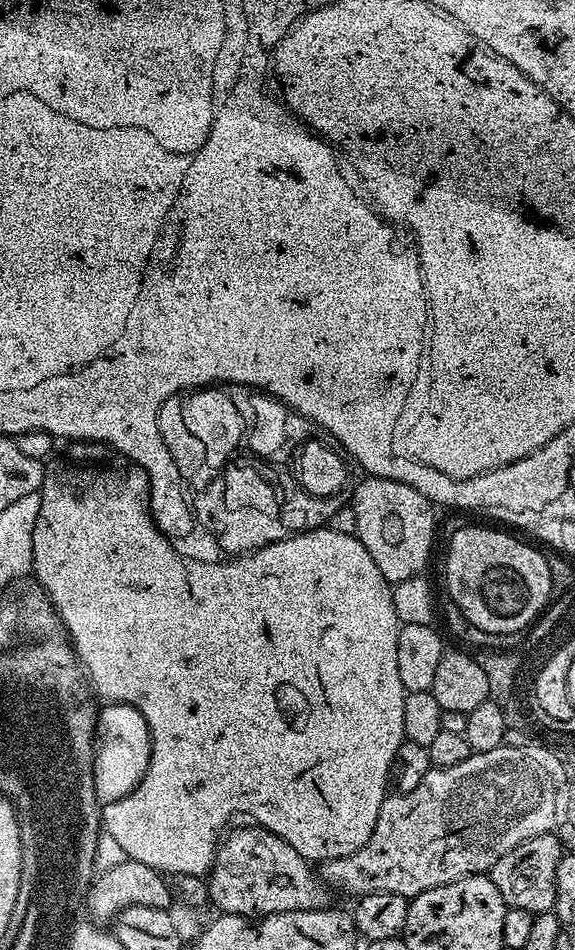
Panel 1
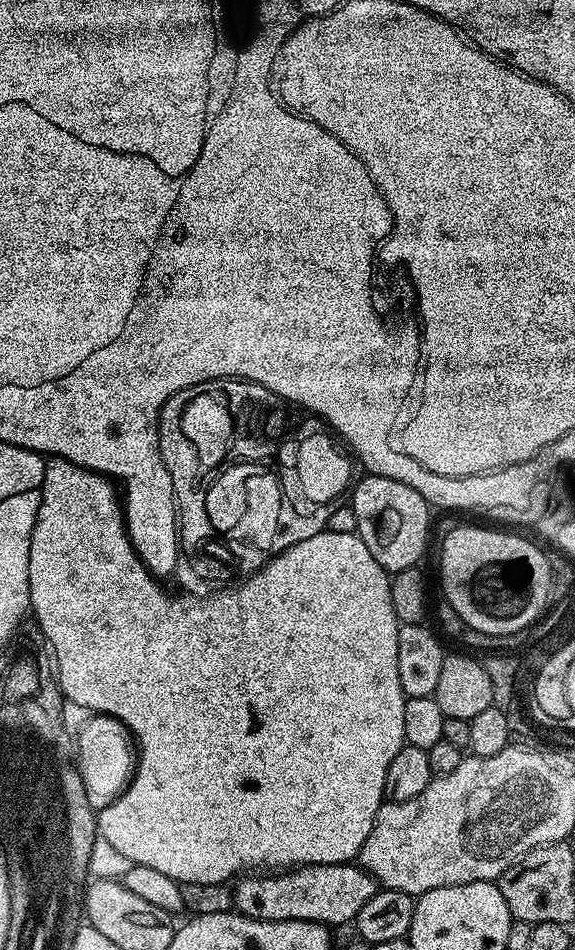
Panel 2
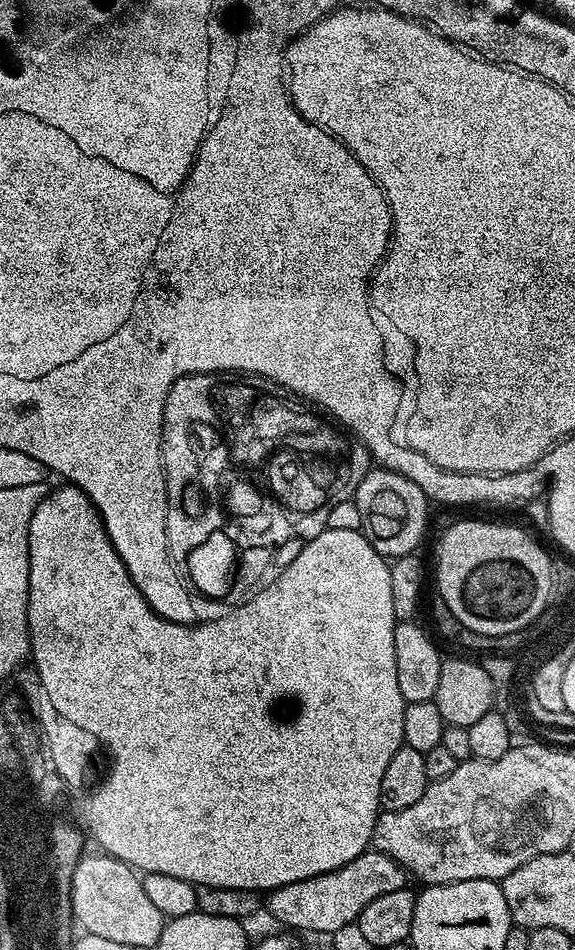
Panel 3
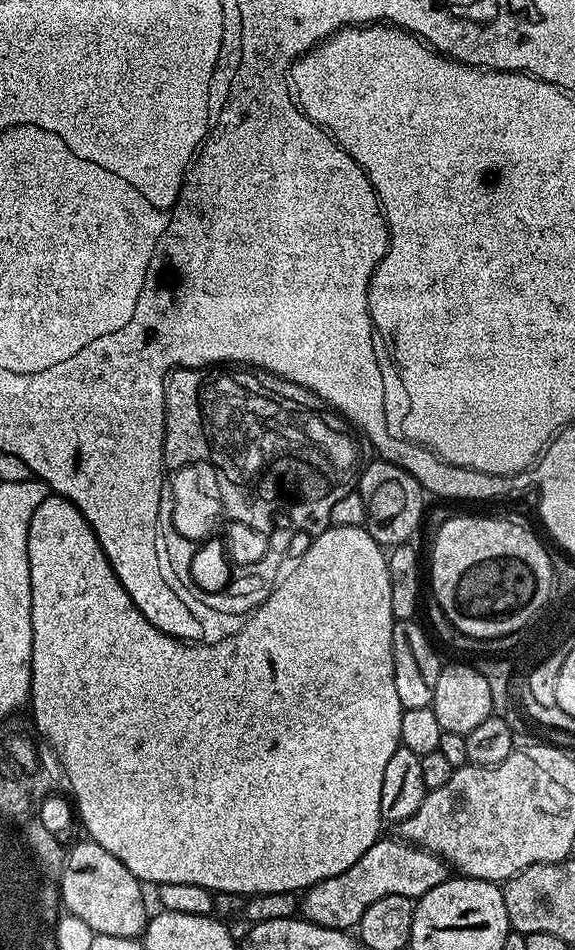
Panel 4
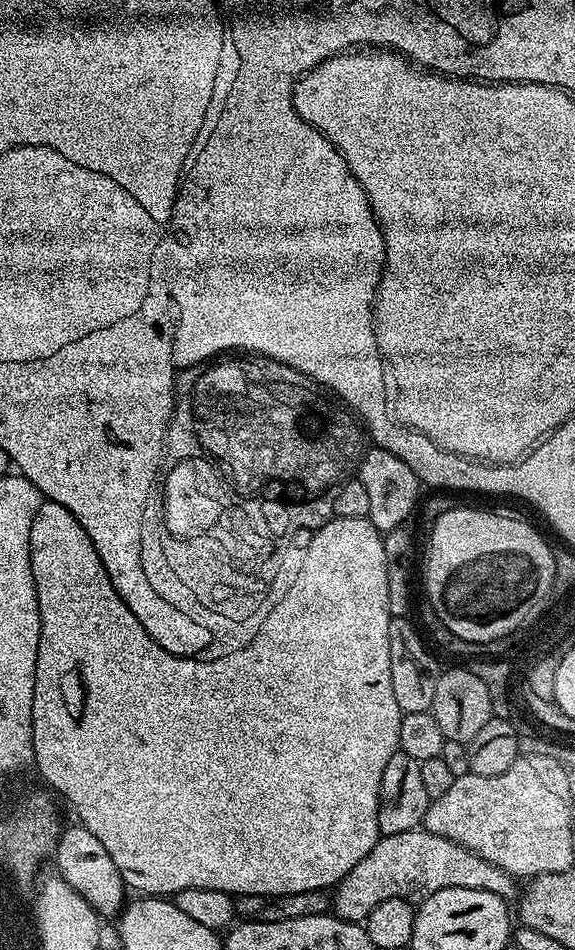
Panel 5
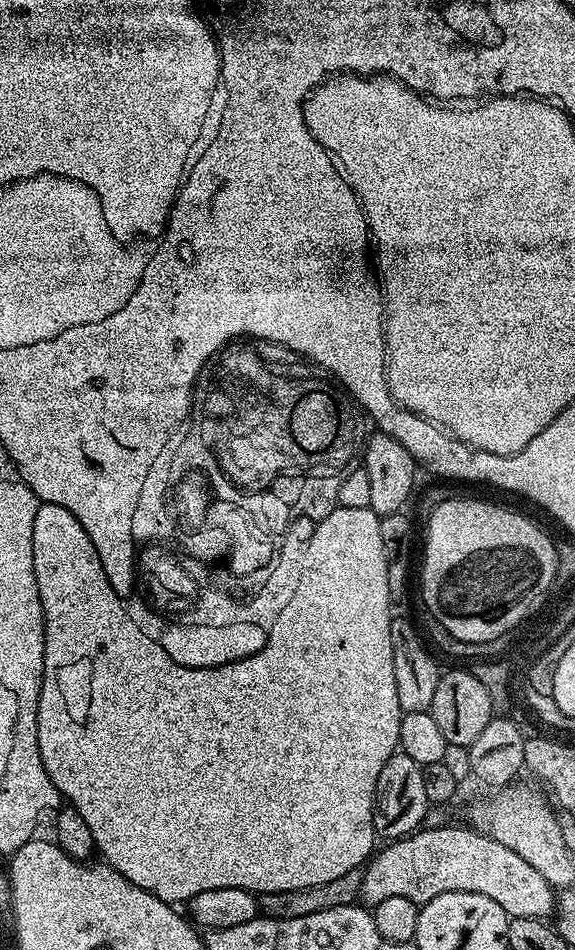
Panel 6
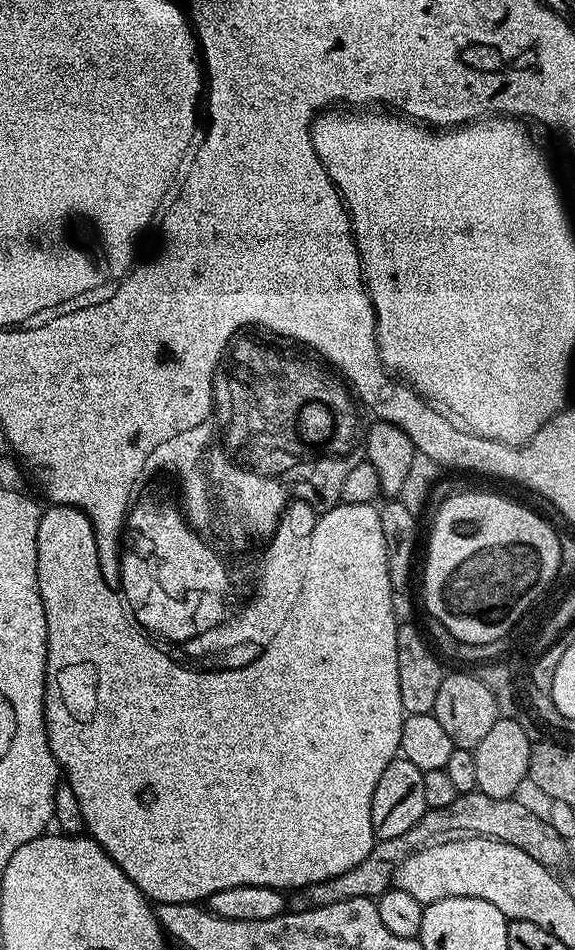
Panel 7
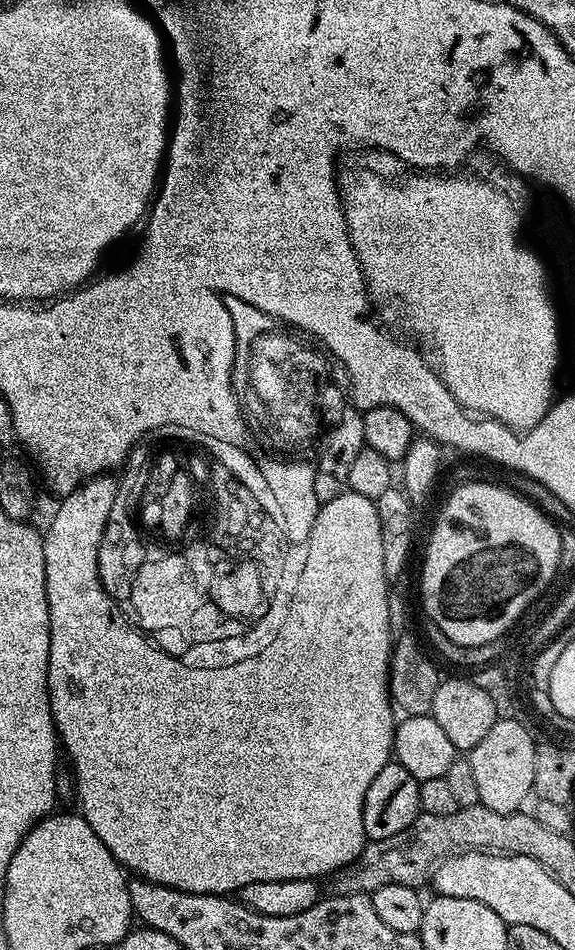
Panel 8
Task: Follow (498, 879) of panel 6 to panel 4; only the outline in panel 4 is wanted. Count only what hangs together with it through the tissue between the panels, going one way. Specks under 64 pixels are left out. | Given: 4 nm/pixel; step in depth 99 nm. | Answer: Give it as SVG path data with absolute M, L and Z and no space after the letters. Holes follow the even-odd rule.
M403 838L377 840L350 870L342 870L342 874L334 874L334 878L326 878L313 888L307 889L302 896L303 919L327 928L352 930L359 925L362 914L378 898L386 898L390 894L402 894L415 901L425 896L434 886L449 879L449 865L440 856L427 852L417 844L409 844Z

